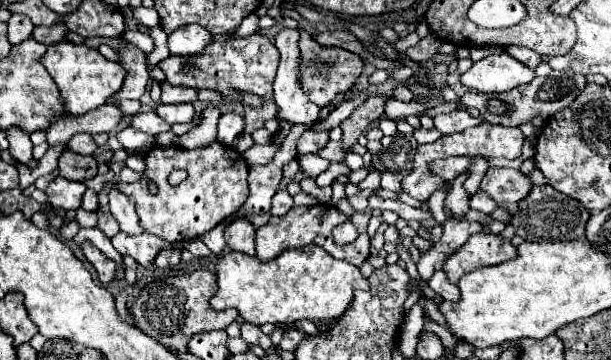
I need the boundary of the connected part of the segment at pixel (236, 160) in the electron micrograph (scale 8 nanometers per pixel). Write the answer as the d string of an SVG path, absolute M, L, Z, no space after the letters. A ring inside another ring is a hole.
M220 142L196 150L154 146L146 154L146 178L134 184L118 182L116 188L136 200L136 210L146 232L164 238L166 242L190 242L240 210L240 206L248 198L246 178L248 164L244 162L244 158L234 148ZM178 168L188 170L188 178L178 186L170 186L168 176ZM148 182L154 182L158 188L154 196L148 190Z

